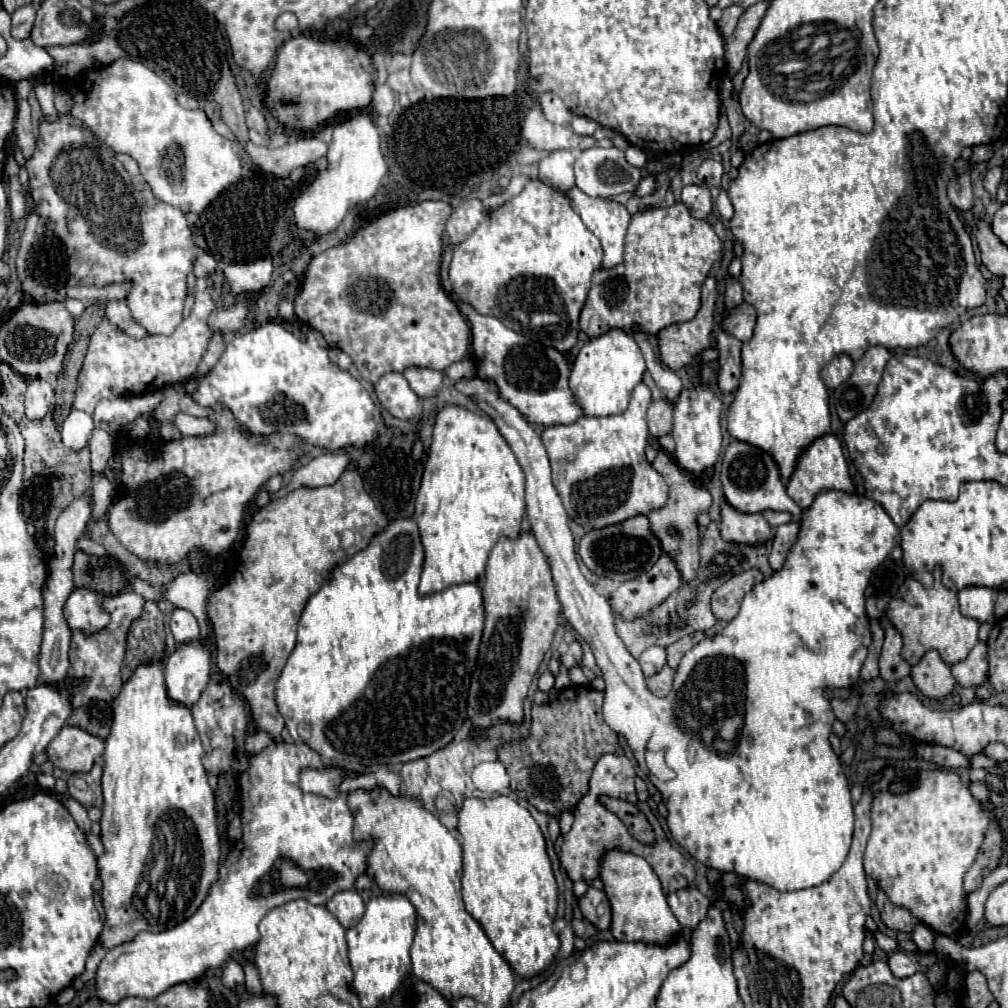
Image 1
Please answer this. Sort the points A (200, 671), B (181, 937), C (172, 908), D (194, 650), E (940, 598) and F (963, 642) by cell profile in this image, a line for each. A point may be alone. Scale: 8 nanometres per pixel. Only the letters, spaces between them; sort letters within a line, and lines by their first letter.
A D
B
C
E F

